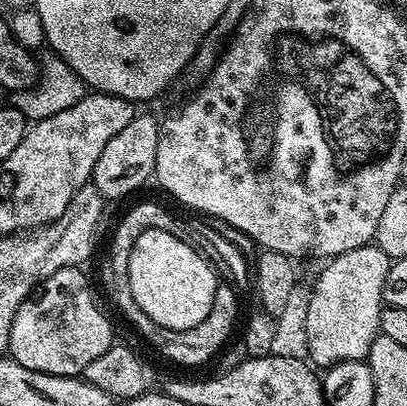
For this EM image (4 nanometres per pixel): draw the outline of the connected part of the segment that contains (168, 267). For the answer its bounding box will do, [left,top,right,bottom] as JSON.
[130,229,218,331]

